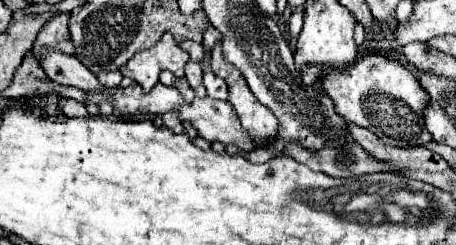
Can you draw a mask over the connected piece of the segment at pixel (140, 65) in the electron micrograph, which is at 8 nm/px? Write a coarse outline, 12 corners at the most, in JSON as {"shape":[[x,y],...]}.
{"shape":[[171,34],[127,64],[129,76],[151,92],[163,70],[183,78],[189,54]]}

